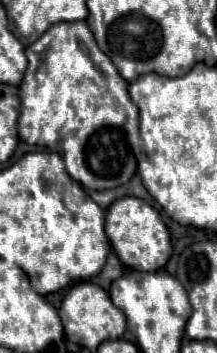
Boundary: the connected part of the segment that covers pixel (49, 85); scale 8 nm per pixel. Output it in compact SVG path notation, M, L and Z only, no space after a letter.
M64 21L52 25L40 39L26 47L28 69L20 83L20 119L18 135L28 145L40 145L58 153L66 165L66 171L82 187L102 191L124 185L136 173L140 163L136 151L140 149L139 110L130 101L128 83L118 75L116 67L104 55L86 25L86 21Z

